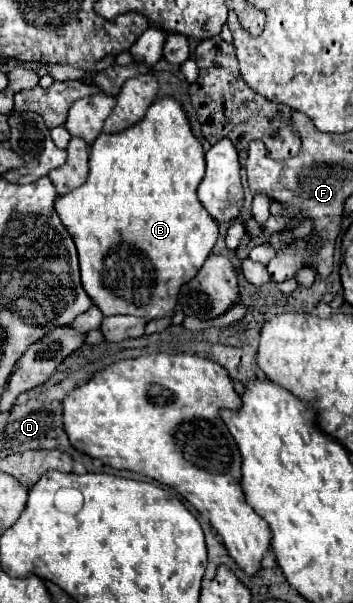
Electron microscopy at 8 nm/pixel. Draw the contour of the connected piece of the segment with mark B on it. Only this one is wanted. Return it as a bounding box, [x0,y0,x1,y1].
[54,96,218,320]

